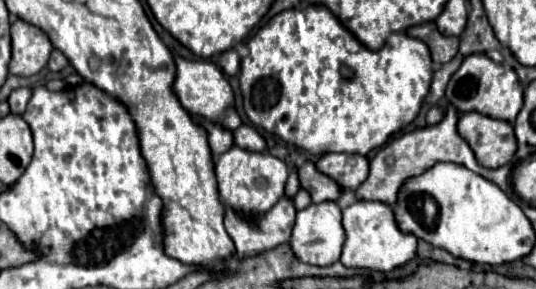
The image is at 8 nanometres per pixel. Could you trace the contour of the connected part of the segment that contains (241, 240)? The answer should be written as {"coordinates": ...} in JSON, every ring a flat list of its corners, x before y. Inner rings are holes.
{"coordinates":[[281,197,279,203,257,221,259,221,259,229,227,207,225,229,235,241,237,259,257,255,261,251,269,251,289,241,289,235,295,223,293,201,287,197]]}

